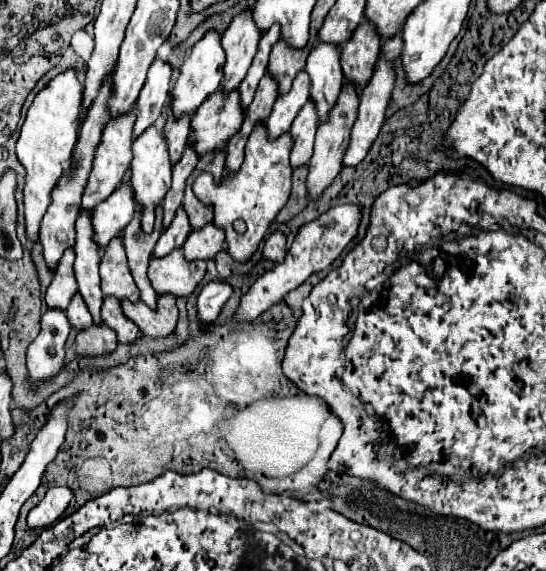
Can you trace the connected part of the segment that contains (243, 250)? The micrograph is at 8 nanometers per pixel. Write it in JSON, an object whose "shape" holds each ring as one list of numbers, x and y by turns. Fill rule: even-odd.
{"shape":[[259,122,251,132,247,146,245,146,245,160,237,172,225,172,221,182,215,182,211,174,201,174,195,184,193,192,205,204,213,204,215,218,213,222,225,228,227,234,227,250,237,262,245,262,257,250,259,242,263,240,267,228,275,220,277,212,287,204,293,186,293,168,289,164,291,154,291,134,285,132,279,138,269,138,265,122],[235,220,243,220,247,230,237,234,233,228]]}

